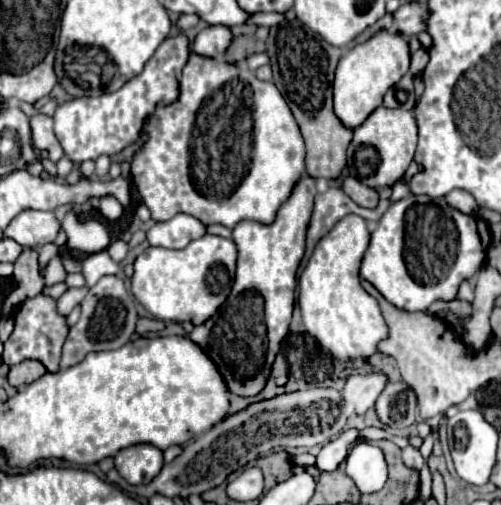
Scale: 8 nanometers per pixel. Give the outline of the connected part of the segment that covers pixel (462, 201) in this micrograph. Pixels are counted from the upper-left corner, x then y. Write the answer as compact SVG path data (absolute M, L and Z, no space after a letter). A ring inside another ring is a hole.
M454 189L454 191L450 191L450 193L446 195L446 201L448 201L448 205L452 205L452 207L456 207L458 211L464 211L464 213L468 213L468 215L476 215L476 213L478 213L478 203L476 203L476 199L474 199L468 191L464 191L464 189Z

